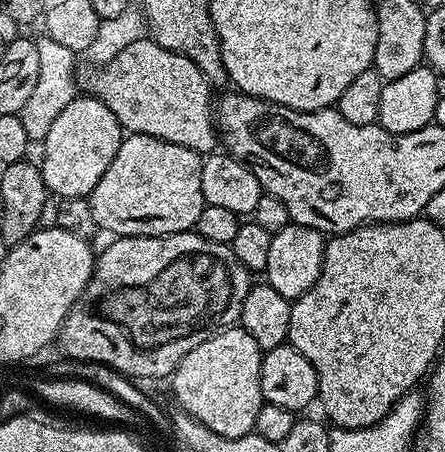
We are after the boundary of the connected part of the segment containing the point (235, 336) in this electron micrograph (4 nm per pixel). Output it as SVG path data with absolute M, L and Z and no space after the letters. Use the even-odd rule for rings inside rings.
M240 327L224 329L200 343L200 347L192 347L172 374L177 408L204 423L204 427L216 431L216 435L251 436L256 415L260 415L264 403L260 391L262 355L263 350L258 348L256 339Z

